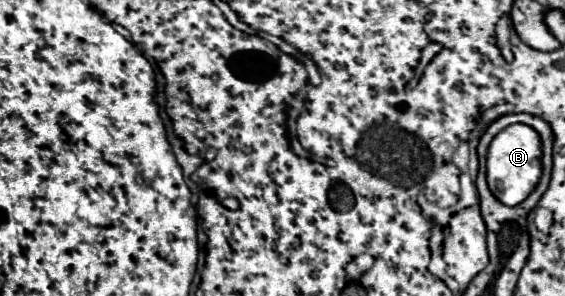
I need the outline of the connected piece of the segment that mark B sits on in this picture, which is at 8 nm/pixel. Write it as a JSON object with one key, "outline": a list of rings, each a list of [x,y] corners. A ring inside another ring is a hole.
{"outline":[[[512,124],[502,130],[488,148],[488,186],[492,194],[506,206],[524,202],[542,176],[542,138],[528,124]]]}

